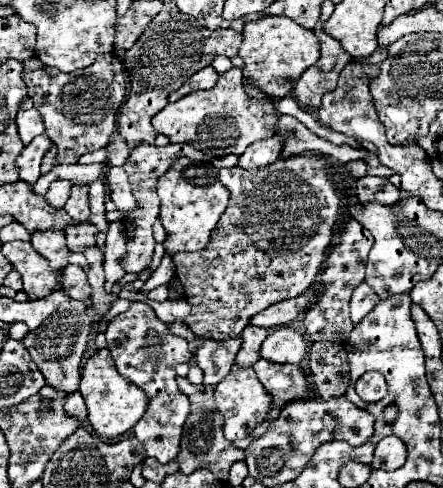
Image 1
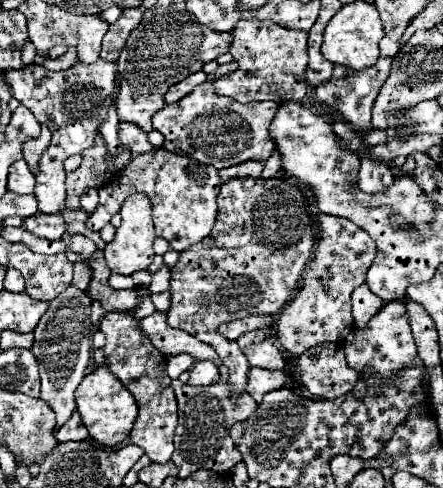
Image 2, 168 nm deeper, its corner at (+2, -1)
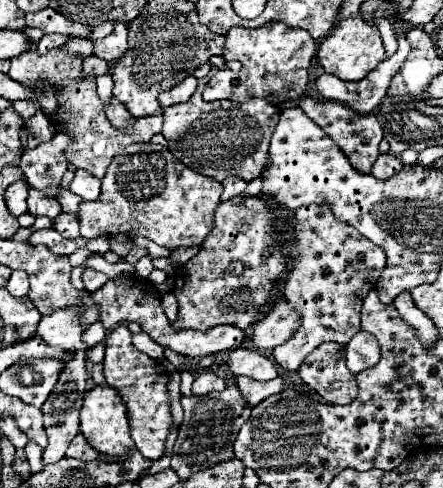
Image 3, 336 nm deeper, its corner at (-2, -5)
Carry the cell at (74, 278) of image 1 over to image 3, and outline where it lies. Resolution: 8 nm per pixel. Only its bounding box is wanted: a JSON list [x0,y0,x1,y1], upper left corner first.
[83,269,107,291]

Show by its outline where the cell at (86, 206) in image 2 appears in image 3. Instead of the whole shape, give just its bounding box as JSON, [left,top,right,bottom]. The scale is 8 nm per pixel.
[69,171,101,201]

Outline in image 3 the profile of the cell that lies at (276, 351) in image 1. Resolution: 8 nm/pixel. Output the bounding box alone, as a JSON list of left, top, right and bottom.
[227,347,279,381]

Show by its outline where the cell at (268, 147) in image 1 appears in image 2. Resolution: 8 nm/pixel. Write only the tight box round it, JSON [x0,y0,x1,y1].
[219,161,267,181]

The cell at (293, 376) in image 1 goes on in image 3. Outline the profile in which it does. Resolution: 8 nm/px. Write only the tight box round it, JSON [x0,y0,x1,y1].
[235,377,283,407]

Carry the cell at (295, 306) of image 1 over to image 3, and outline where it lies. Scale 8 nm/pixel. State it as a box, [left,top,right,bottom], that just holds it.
[91,275,243,357]

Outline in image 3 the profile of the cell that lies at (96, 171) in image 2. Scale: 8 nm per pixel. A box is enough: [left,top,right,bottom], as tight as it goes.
[9,49,163,179]

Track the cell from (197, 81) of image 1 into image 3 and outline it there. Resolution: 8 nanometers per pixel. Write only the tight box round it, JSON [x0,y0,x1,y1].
[159,75,197,107]

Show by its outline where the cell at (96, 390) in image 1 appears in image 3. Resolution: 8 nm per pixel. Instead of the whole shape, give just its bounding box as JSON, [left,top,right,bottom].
[79,385,133,457]

